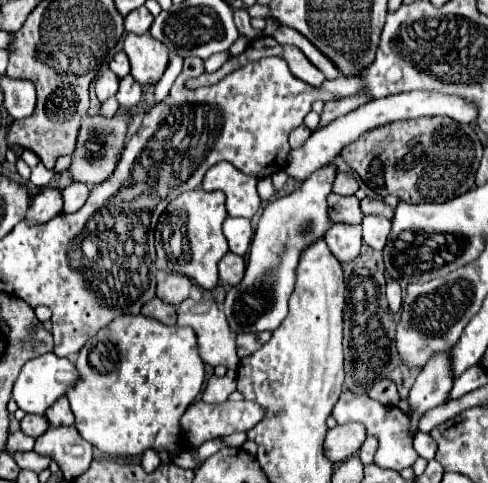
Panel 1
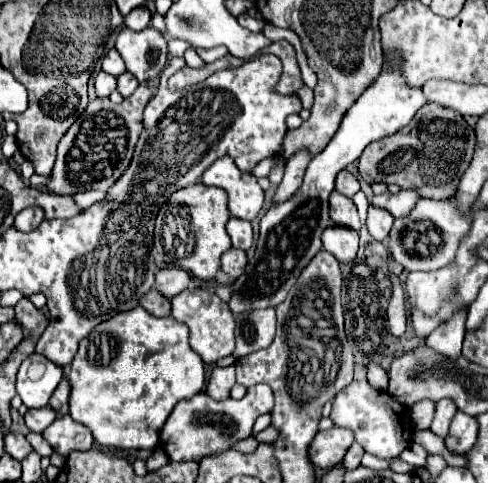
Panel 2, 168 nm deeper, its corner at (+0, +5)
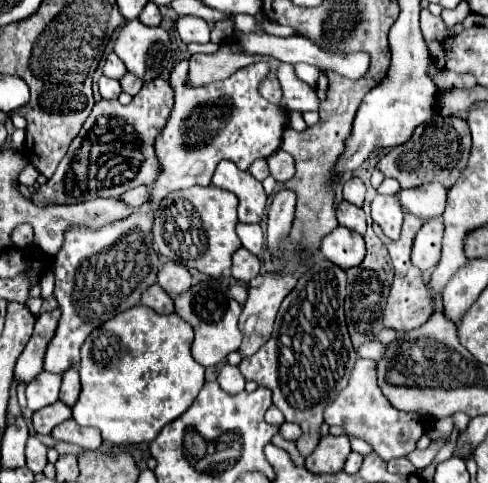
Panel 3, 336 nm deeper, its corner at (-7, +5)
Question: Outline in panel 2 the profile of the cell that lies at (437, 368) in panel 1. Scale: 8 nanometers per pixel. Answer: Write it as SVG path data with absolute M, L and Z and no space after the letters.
M467 310L457 312L449 322L441 324L427 340L425 344L435 350L441 356L447 358L459 358L461 356L461 344L465 336L465 314Z

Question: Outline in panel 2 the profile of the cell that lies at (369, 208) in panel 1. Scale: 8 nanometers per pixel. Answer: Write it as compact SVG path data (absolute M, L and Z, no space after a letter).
M401 190L399 194L381 194L381 196L375 196L373 198L373 206L377 208L385 208L387 212L391 212L395 218L399 216L405 216L413 206L415 206L415 200L417 200L417 192L413 190Z

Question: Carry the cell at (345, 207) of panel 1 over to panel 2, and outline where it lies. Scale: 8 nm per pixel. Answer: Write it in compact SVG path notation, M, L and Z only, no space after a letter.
M333 192L331 198L329 198L329 204L331 204L329 212L331 212L333 224L347 226L347 228L353 228L353 230L361 228L359 214L357 214L357 208L355 208L355 204L353 204L351 198L345 198L343 194Z

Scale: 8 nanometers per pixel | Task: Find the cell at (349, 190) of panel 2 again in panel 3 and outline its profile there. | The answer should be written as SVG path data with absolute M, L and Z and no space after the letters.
M350 178L344 184L344 200L348 200L350 204L362 206L364 196L366 196L366 186L364 186L364 182L360 178Z

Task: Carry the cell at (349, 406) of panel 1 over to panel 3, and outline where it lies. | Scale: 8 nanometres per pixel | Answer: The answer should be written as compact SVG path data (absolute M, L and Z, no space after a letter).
M374 360L356 362L348 386L324 410L324 422L328 426L342 426L348 430L348 434L366 440L384 462L402 458L404 454L412 452L416 448L418 438L424 434L422 416L412 414L412 412L400 412L388 402L388 398L384 398L384 394L380 392L376 384L376 362Z

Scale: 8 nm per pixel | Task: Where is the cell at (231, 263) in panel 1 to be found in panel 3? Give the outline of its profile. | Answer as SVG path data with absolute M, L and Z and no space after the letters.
M240 248L232 256L232 276L244 284L248 284L252 278L256 278L260 272L260 260L252 252Z

